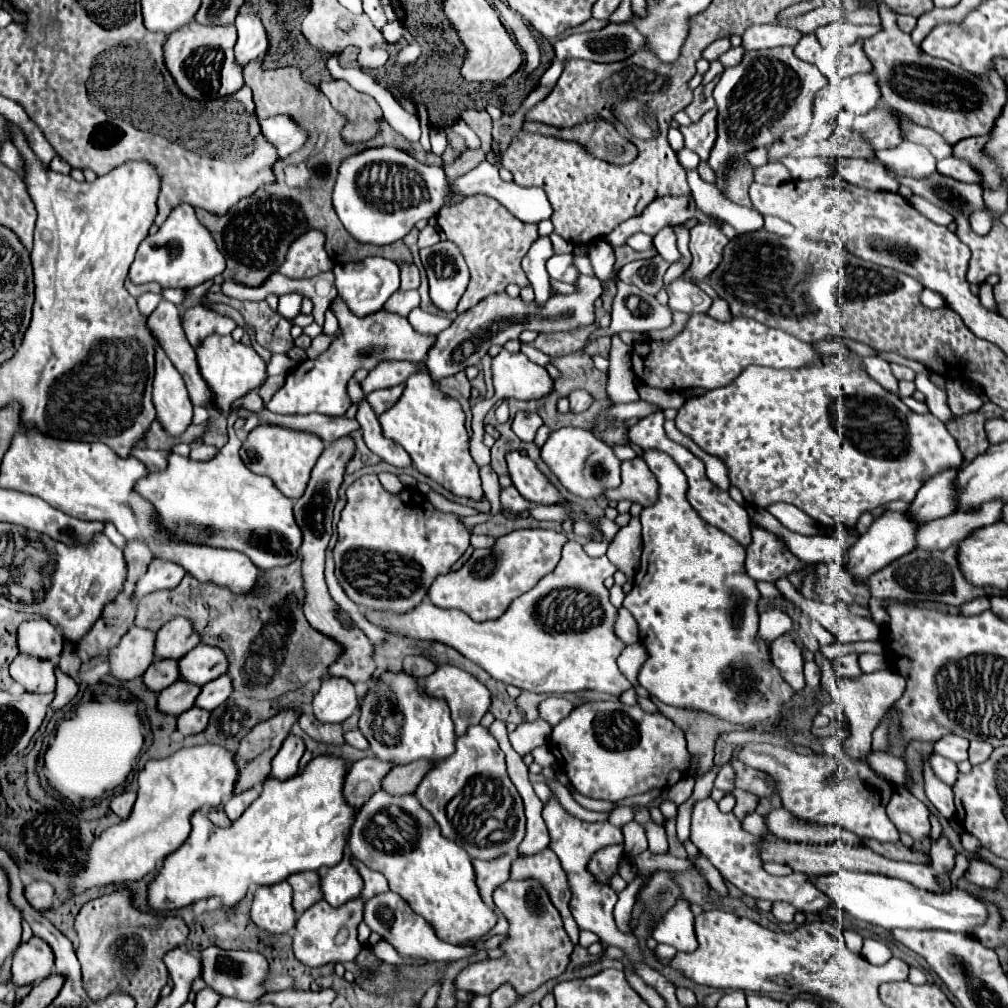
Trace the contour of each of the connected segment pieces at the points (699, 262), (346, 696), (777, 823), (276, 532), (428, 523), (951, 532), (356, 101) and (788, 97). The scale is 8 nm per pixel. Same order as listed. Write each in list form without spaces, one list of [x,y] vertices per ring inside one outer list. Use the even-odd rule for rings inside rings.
[[[714,219],[714,221],[698,223],[690,229],[692,265],[690,265],[690,271],[682,277],[698,284],[720,265],[722,255],[724,255],[724,247],[730,243],[730,239],[722,233],[720,223],[722,221]]]
[[[338,677],[322,681],[320,693],[316,693],[312,701],[316,719],[324,723],[342,723],[354,713],[356,707],[358,707],[358,697],[354,685],[350,685],[348,679],[338,679]]]
[[[780,807],[764,815],[770,833],[780,835],[780,839],[794,839],[802,843],[834,843],[844,841],[848,845],[862,845],[860,837],[838,825],[820,825],[812,821],[798,819],[788,809]]]
[[[237,408],[232,409],[227,417],[228,443],[212,457],[210,461],[192,461],[190,457],[182,457],[178,453],[168,453],[168,465],[162,471],[150,471],[144,479],[134,485],[134,491],[150,501],[156,509],[156,519],[160,527],[168,533],[170,539],[178,543],[194,543],[216,549],[232,549],[244,553],[260,571],[288,565],[296,559],[298,547],[302,545],[302,533],[292,515],[292,501],[284,497],[270,479],[254,475],[242,463],[238,449],[240,439],[233,428],[238,419]]]
[[[364,475],[354,481],[346,491],[346,507],[338,521],[338,543],[334,547],[336,579],[346,595],[370,611],[408,613],[418,603],[428,599],[428,589],[438,575],[444,575],[466,553],[470,545],[470,533],[458,523],[456,515],[440,513],[428,503],[428,511],[402,503],[398,495],[384,491],[376,475]]]
[[[996,499],[972,511],[958,511],[954,515],[928,521],[918,531],[916,549],[946,549],[956,541],[964,541],[972,531],[998,523],[1002,519],[1002,507],[1004,503]]]
[[[334,79],[324,81],[322,91],[330,99],[332,107],[342,111],[348,119],[342,130],[342,139],[346,139],[348,143],[358,143],[378,135],[382,109],[370,95],[354,91],[348,83]]]
[[[774,47],[768,51],[748,51],[736,67],[728,67],[722,73],[714,89],[718,107],[718,139],[710,153],[708,165],[716,175],[722,175],[732,161],[746,161],[744,153],[756,147],[770,147],[784,139],[786,131],[778,131],[778,119],[786,113],[812,113],[812,101],[816,93],[828,85],[828,79],[816,65],[802,63],[792,47]]]

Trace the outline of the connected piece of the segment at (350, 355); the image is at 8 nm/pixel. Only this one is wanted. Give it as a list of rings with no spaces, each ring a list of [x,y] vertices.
[[[334,299],[330,309],[338,317],[340,333],[334,337],[332,345],[318,355],[316,359],[306,359],[296,365],[286,383],[274,393],[270,403],[266,405],[268,411],[278,415],[308,415],[308,413],[324,413],[324,415],[344,415],[350,407],[350,397],[346,393],[346,383],[354,375],[356,369],[374,369],[380,361],[398,359],[398,361],[424,361],[430,343],[436,337],[424,337],[416,333],[408,319],[386,309],[376,311],[374,315],[366,315],[366,319],[358,319],[352,311],[346,311],[346,303],[342,299]]]

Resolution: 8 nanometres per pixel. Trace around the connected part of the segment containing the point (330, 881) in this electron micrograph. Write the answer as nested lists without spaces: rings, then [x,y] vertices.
[[[344,857],[332,869],[320,869],[318,875],[320,875],[322,899],[332,907],[340,907],[362,895],[364,883],[358,871],[352,867],[350,857]]]

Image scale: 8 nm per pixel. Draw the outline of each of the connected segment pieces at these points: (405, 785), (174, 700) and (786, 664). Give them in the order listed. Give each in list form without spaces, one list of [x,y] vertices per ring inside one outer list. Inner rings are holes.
[[[418,759],[404,767],[394,767],[390,775],[386,775],[386,783],[382,783],[384,791],[390,791],[390,795],[404,795],[414,793],[418,783],[424,779],[424,775],[434,767],[434,761]]]
[[[178,679],[176,683],[172,683],[170,687],[166,687],[160,693],[158,699],[158,709],[162,713],[170,713],[170,715],[180,715],[184,711],[188,711],[190,707],[194,707],[194,701],[198,697],[198,693],[202,691],[200,685],[194,685],[190,681]]]
[[[786,633],[772,643],[772,661],[792,689],[802,691],[806,687],[806,681],[802,675],[802,665],[804,665],[802,649],[792,637],[792,633]]]

